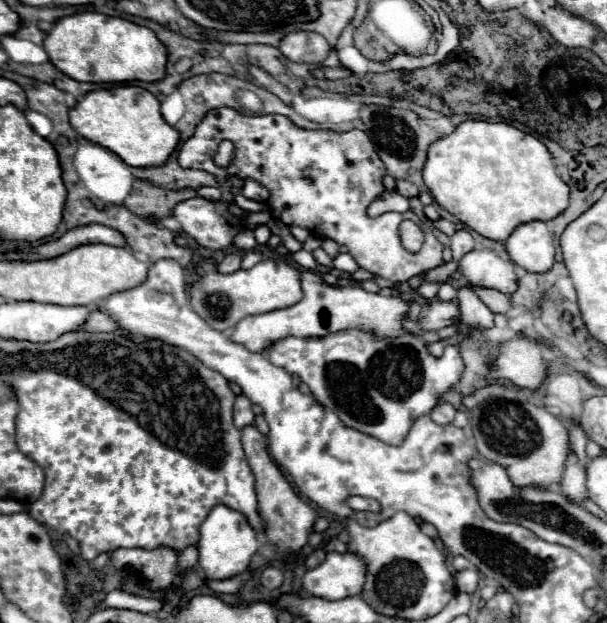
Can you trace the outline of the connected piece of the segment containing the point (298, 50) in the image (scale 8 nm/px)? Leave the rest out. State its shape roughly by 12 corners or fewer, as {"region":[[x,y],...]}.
{"region":[[293,32],[279,50],[293,62],[321,64],[331,46],[317,32]]}

